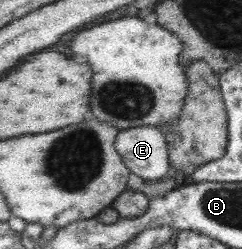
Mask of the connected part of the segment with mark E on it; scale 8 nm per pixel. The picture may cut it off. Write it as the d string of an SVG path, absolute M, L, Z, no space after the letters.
M143 126L118 130L115 147L129 172L145 182L165 179L169 171L168 149L159 128Z

